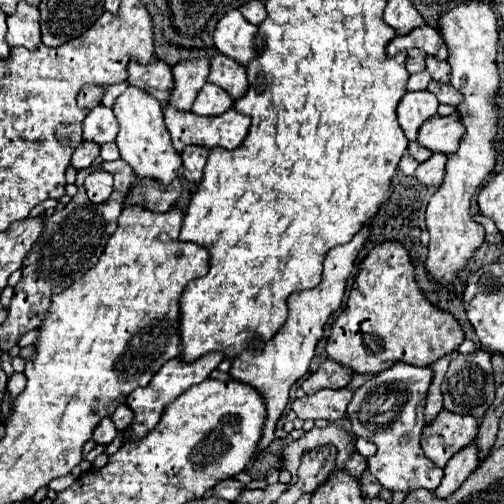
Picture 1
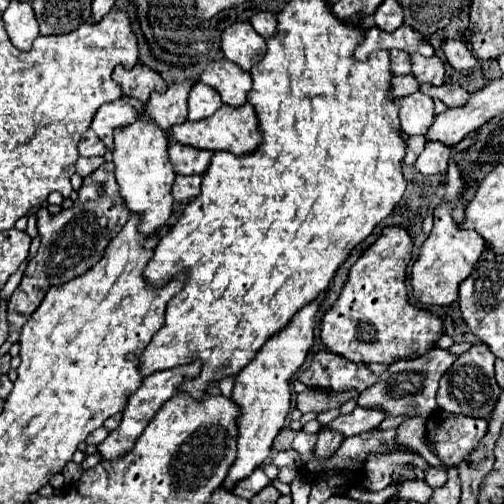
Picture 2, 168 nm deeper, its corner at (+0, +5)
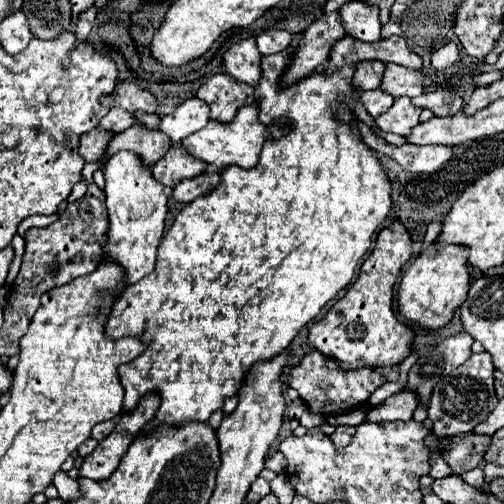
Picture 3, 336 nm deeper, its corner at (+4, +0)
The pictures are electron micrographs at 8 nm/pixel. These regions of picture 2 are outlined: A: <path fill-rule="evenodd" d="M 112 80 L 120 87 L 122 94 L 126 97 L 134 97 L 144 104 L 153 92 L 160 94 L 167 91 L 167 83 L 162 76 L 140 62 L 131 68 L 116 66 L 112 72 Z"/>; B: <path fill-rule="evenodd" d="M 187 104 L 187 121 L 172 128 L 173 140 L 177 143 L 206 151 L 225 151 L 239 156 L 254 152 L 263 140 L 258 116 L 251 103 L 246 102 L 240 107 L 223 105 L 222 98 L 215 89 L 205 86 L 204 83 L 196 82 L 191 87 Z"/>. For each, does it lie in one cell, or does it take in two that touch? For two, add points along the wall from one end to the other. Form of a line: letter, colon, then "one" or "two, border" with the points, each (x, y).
A: one
B: two, border (222, 103), (206, 118), (195, 121), (187, 120)

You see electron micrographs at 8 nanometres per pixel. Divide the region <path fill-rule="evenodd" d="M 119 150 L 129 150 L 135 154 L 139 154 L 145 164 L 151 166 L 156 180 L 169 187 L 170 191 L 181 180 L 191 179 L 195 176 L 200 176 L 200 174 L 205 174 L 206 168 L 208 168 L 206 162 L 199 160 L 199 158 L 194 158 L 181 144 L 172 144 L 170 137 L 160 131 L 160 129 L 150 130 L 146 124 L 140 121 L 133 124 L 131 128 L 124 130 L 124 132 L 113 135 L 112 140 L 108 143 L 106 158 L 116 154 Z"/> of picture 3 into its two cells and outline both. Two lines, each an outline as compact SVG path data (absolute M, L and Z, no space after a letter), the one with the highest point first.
M139 121L124 132L113 135L112 140L108 143L106 158L116 154L119 150L129 150L139 154L145 164L152 167L154 163L167 154L171 145L168 135L160 129L150 130L146 124Z
M172 144L167 154L151 167L156 180L162 182L172 191L181 180L191 179L205 174L208 164L194 158L181 144Z

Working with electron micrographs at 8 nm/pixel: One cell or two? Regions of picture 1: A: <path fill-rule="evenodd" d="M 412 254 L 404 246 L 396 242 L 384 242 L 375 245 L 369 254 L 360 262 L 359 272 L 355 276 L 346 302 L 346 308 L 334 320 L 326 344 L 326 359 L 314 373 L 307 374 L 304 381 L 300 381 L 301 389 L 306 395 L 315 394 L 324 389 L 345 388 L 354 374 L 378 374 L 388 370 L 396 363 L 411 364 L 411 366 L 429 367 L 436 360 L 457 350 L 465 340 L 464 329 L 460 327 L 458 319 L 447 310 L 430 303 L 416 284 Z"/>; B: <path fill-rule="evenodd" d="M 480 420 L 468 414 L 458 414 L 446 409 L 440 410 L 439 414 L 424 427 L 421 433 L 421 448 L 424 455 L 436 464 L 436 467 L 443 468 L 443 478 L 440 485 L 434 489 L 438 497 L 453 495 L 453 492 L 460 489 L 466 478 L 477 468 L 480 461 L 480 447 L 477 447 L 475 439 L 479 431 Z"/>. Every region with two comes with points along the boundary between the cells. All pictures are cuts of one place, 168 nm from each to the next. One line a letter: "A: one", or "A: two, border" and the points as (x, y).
A: two, border (326, 358), (337, 361), (353, 372)
B: two, border (474, 441), (460, 448), (446, 462), (444, 468)

